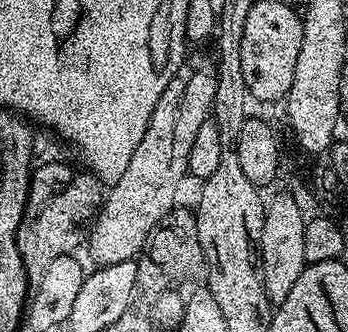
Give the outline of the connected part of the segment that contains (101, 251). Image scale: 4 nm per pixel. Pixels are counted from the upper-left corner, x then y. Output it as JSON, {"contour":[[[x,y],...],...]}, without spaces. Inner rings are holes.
{"contour":[[[189,55],[176,71],[176,76],[170,78],[166,90],[162,90],[162,98],[158,98],[158,106],[154,106],[154,114],[150,114],[150,122],[146,126],[146,134],[142,134],[142,142],[138,142],[138,150],[134,150],[134,155],[124,161],[123,170],[111,181],[112,189],[107,189],[104,202],[94,217],[86,248],[88,244],[97,265],[136,260],[143,253],[144,245],[148,243],[148,236],[154,230],[154,226],[158,226],[158,222],[166,218],[171,208],[177,207],[176,191],[180,188],[180,179],[185,179],[188,171],[190,146],[202,127],[202,122],[210,118],[215,89],[216,61],[211,55]]]}

